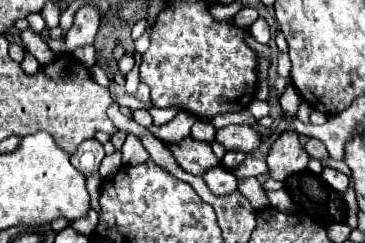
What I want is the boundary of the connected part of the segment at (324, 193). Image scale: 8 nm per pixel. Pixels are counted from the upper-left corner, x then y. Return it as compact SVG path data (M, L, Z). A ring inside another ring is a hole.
M302 171L284 181L284 189L296 203L296 209L310 217L314 223L328 227L332 223L344 223L348 217L344 195L328 187L322 177L312 171Z

